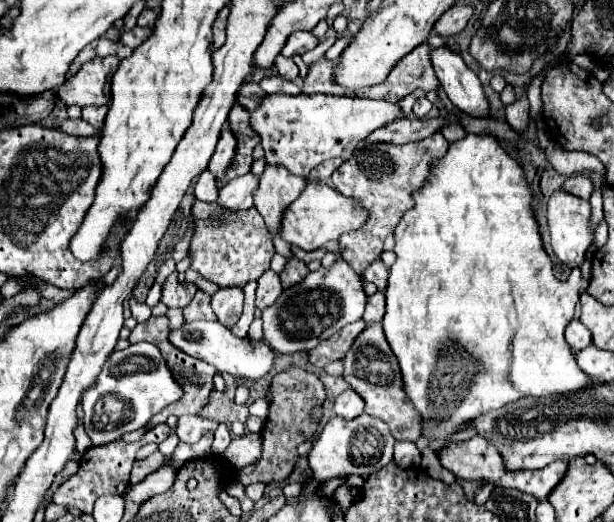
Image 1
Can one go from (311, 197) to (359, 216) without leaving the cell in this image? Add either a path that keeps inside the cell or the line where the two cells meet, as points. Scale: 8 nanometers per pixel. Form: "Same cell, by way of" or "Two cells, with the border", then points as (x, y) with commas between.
Same cell, by way of (322, 212)

